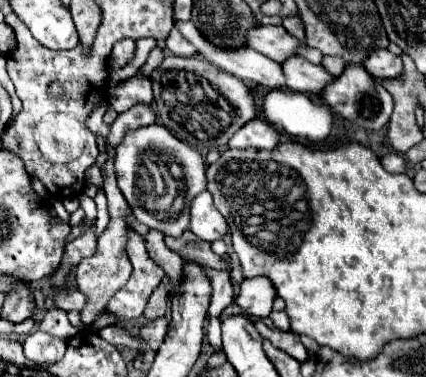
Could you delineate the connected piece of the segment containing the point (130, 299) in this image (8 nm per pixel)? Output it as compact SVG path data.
M129 229L127 255L133 265L133 273L125 283L125 287L121 287L121 291L117 291L109 301L109 311L119 315L121 321L137 319L143 315L143 309L151 293L165 275L165 271L161 271L161 267L157 267L157 263L149 259L145 239L133 229Z

